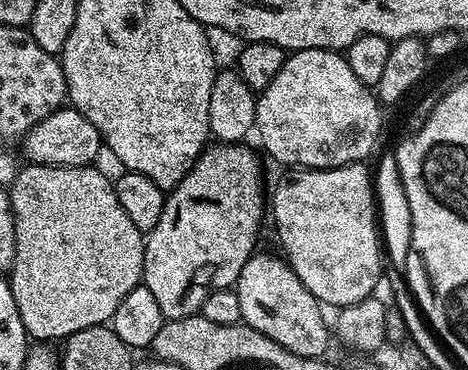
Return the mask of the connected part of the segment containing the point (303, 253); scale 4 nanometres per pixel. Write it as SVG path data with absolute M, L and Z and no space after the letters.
M347 163L345 167L331 167L325 171L296 169L288 173L270 195L270 219L276 222L276 235L284 246L283 258L288 260L302 285L306 285L321 304L332 309L349 307L369 298L380 279L382 235L378 230L374 179L366 168L364 163Z

